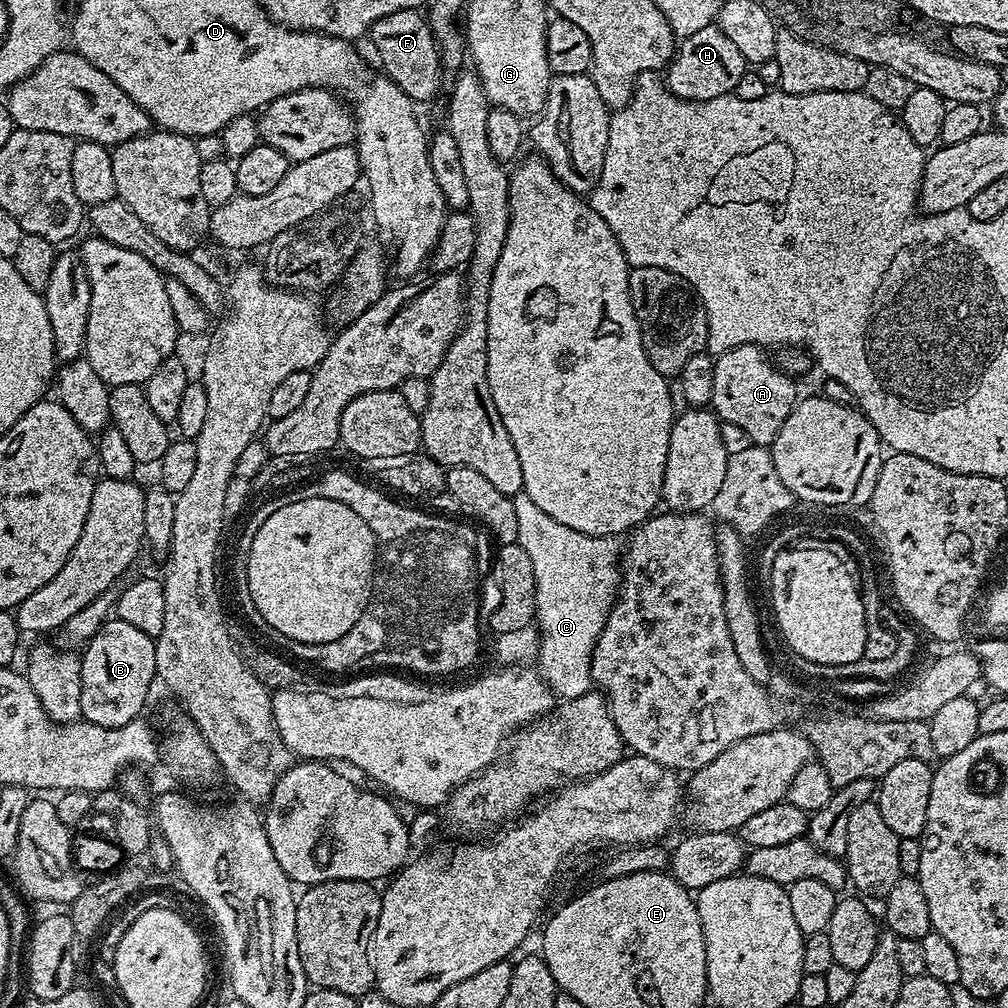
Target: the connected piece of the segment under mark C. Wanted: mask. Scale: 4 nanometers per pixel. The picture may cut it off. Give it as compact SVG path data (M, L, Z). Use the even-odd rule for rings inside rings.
M523 494L514 499L514 514L518 514L518 542L522 546L522 550L526 550L530 562L534 562L534 582L536 583L536 619L534 624L539 629L540 634L538 671L541 678L548 683L548 689L552 691L553 697L559 698L561 701L573 700L582 694L593 691L594 688L592 682L592 651L606 626L606 618L610 614L612 605L615 604L618 595L622 575L622 544L615 536L582 534L578 530L570 530L570 526L562 526L562 522L554 522L554 518L550 518L550 514L546 514L546 510L538 510L538 506L534 506L534 502L530 502L530 498Z

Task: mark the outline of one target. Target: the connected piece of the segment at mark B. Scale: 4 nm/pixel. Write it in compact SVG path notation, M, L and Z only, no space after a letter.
M109 618L79 657L81 664L81 717L92 724L117 728L137 719L148 700L156 675L156 642L142 630Z

